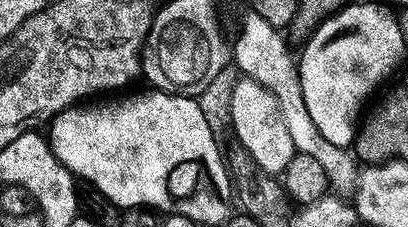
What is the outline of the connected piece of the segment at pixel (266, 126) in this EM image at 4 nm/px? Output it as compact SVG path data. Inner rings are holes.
M248 78L238 79L233 88L233 97L229 100L229 116L233 119L233 132L240 147L247 150L263 171L274 174L284 173L287 162L291 162L295 151L295 138L287 130L283 120L283 110L273 91L259 82Z

